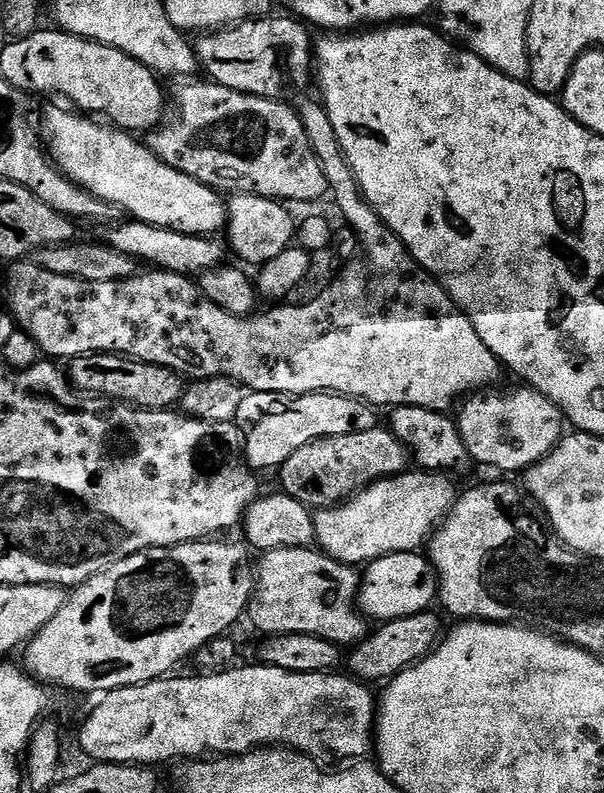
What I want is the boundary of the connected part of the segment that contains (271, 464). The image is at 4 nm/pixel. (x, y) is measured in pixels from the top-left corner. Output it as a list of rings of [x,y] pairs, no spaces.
[[[249,391],[234,421],[242,437],[242,456],[247,467],[279,469],[302,446],[322,438],[334,438],[342,434],[354,434],[377,427],[377,409],[352,396],[340,396],[337,392],[311,392],[291,396],[281,392]]]

